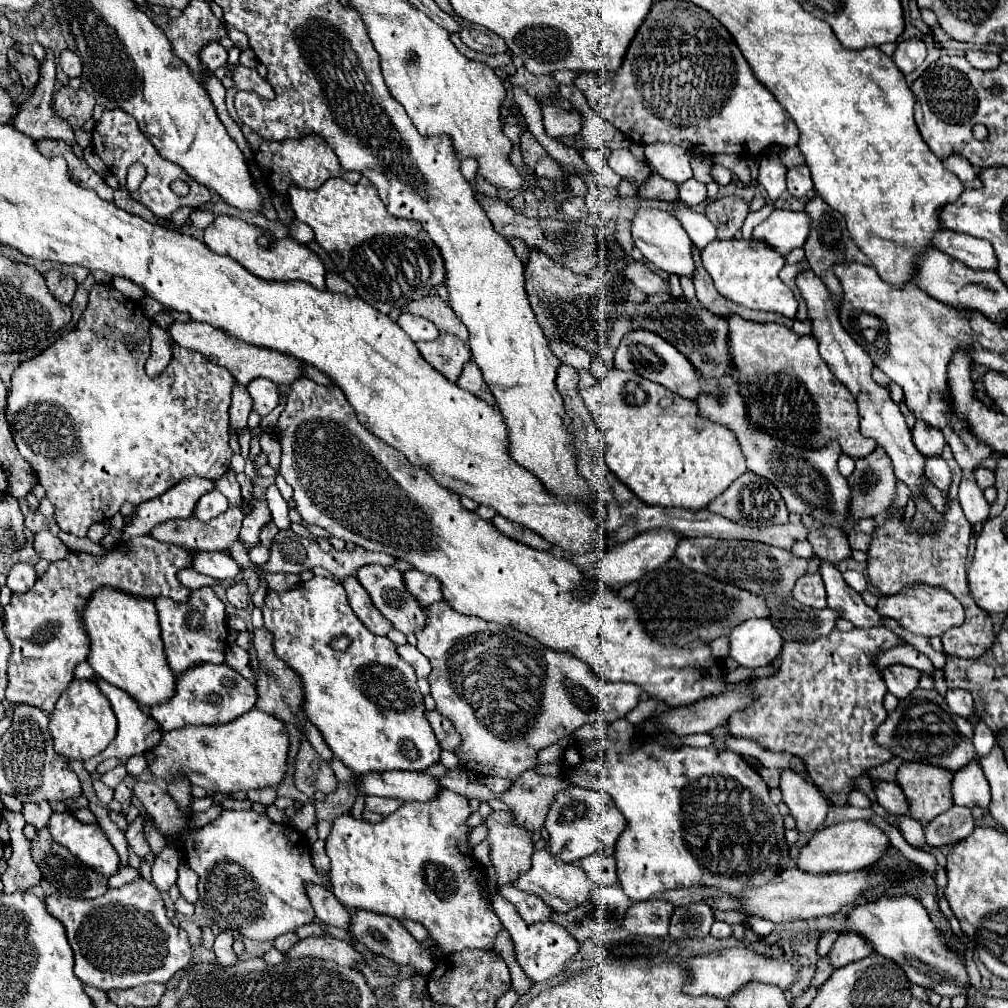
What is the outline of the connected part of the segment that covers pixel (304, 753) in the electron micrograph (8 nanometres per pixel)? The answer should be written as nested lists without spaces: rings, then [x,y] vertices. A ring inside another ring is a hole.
[[[305,740],[301,742],[301,750],[297,756],[297,764],[295,764],[295,786],[305,792],[309,798],[313,798],[313,794],[317,790],[329,794],[337,788],[337,778],[329,766],[327,760],[323,760],[313,748],[311,744]]]

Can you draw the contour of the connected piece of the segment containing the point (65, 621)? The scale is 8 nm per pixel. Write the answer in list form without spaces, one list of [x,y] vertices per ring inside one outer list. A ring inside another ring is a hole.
[[[135,536],[103,556],[71,552],[65,560],[49,564],[49,570],[37,578],[29,592],[13,594],[5,606],[3,632],[11,642],[5,698],[13,704],[25,702],[37,706],[49,714],[61,692],[71,684],[75,666],[89,656],[91,642],[83,626],[83,610],[93,592],[107,586],[139,598],[155,600],[169,596],[175,602],[187,602],[191,590],[177,580],[177,572],[191,568],[195,552],[183,546],[163,544],[151,536]]]

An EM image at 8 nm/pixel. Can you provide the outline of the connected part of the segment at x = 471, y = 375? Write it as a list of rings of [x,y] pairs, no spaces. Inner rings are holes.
[[[469,360],[467,366],[463,368],[463,372],[461,372],[459,380],[457,380],[457,386],[463,388],[463,390],[467,390],[467,392],[471,392],[471,394],[475,394],[477,398],[485,400],[485,402],[491,404],[491,406],[495,404],[495,398],[493,398],[493,394],[485,388],[481,370],[479,370],[479,366],[477,366],[473,360]]]

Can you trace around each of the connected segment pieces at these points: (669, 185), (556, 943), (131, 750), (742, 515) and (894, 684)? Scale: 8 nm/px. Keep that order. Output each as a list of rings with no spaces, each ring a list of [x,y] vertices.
[[[653,172],[653,176],[649,178],[649,182],[639,188],[635,192],[637,198],[641,200],[667,200],[667,202],[673,202],[677,198],[677,184],[661,178],[657,172]]]
[[[497,886],[493,890],[491,902],[493,902],[493,910],[495,914],[501,918],[503,926],[509,930],[513,942],[515,942],[515,960],[521,964],[521,968],[525,970],[525,974],[533,980],[533,982],[545,982],[549,978],[555,978],[557,974],[561,974],[571,958],[579,952],[581,942],[575,940],[563,926],[547,920],[547,922],[537,922],[537,924],[527,924],[517,910],[513,910],[511,902],[505,902],[505,898],[501,898],[501,894],[497,894]]]
[[[97,680],[97,684],[99,684],[101,692],[109,698],[109,702],[111,702],[111,706],[113,706],[113,712],[115,712],[115,716],[117,716],[117,720],[119,720],[119,730],[117,730],[115,740],[113,740],[103,752],[99,752],[97,756],[85,760],[85,768],[87,768],[87,772],[91,772],[91,774],[95,774],[97,764],[103,762],[103,760],[107,760],[107,758],[117,758],[121,764],[125,764],[131,756],[149,752],[149,750],[155,748],[155,746],[159,744],[159,740],[161,740],[161,726],[159,726],[147,712],[143,712],[141,706],[139,706],[127,692],[123,692],[121,688],[109,684],[109,682],[105,682],[105,680]]]
[[[745,472],[739,480],[735,480],[723,494],[719,494],[709,506],[707,510],[717,512],[733,522],[741,522],[741,524],[749,524],[749,526],[769,526],[769,524],[787,524],[789,522],[789,512],[787,506],[779,494],[779,490],[765,478],[753,474],[753,472]]]
[[[895,664],[895,666],[887,666],[883,670],[883,678],[885,678],[889,692],[901,700],[901,698],[907,698],[919,686],[921,672],[909,668],[909,666]]]

